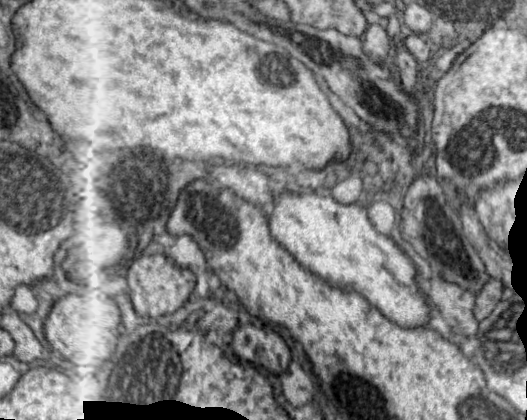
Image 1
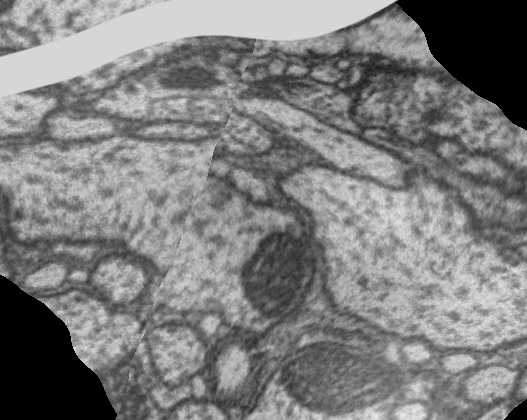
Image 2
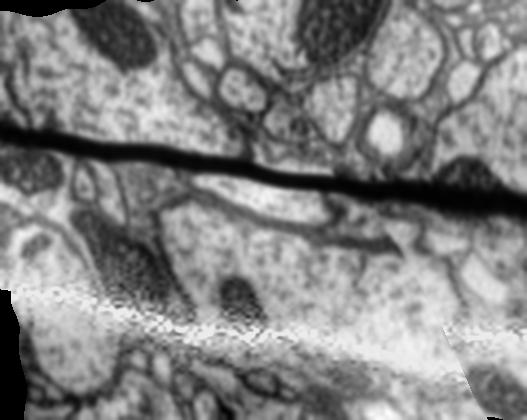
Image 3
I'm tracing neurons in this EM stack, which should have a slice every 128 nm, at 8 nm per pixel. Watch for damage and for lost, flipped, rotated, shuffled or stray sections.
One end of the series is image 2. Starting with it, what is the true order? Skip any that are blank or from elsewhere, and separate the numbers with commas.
2, 1, 3

